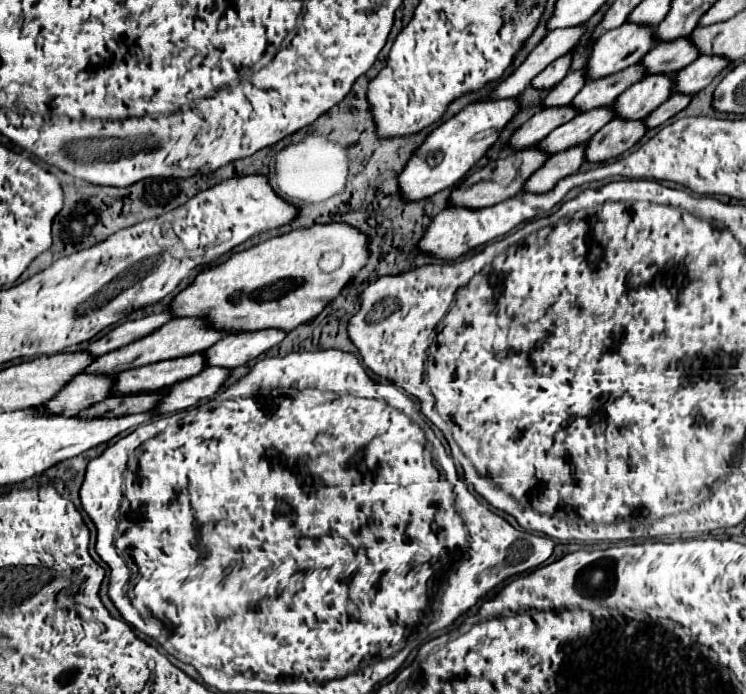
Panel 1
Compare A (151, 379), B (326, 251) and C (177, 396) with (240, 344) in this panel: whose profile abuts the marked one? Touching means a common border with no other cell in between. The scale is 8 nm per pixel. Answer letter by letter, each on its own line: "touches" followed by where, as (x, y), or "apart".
A: touches (205, 359)
B: touches (258, 331)
C: touches (219, 367)

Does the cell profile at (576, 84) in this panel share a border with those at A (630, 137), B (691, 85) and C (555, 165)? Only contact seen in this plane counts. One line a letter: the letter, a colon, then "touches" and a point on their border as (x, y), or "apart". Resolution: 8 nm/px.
A: apart
B: apart
C: apart

